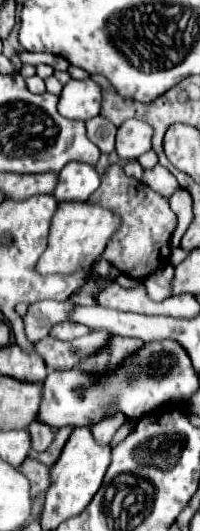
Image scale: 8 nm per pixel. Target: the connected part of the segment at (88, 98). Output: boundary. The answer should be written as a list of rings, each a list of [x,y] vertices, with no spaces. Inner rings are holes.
[[[71,79],[59,97],[59,113],[67,119],[89,121],[101,111],[101,87],[93,79]]]

